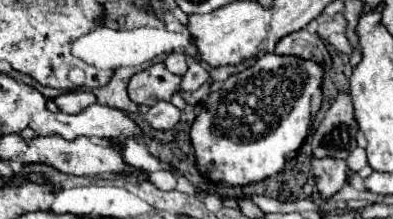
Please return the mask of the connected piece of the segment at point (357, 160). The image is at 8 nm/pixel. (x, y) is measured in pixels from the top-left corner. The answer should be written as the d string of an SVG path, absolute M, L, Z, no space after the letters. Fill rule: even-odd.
M355 148L349 156L347 156L347 168L351 172L359 172L363 166L367 166L367 154L363 148Z

